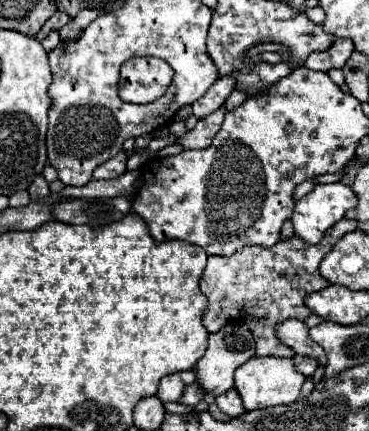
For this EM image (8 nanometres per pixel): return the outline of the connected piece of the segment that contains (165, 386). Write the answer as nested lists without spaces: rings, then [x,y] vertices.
[[[179,371],[179,373],[171,373],[165,375],[165,379],[161,379],[159,383],[159,393],[157,397],[167,403],[167,401],[177,401],[183,393],[183,389],[191,383],[195,383],[195,373],[193,371]]]

